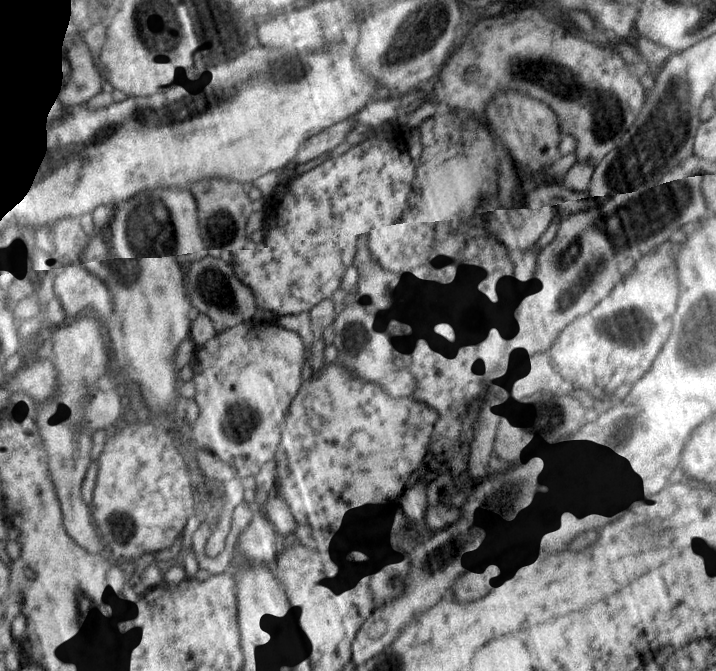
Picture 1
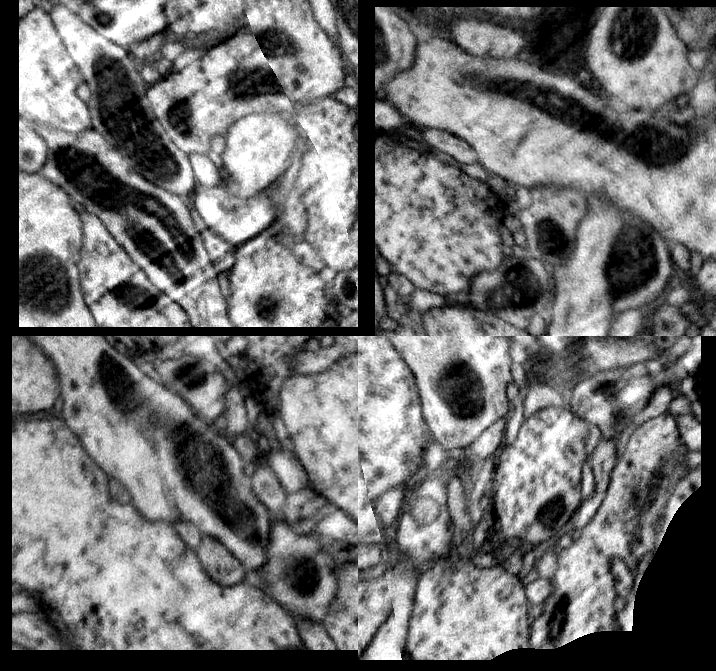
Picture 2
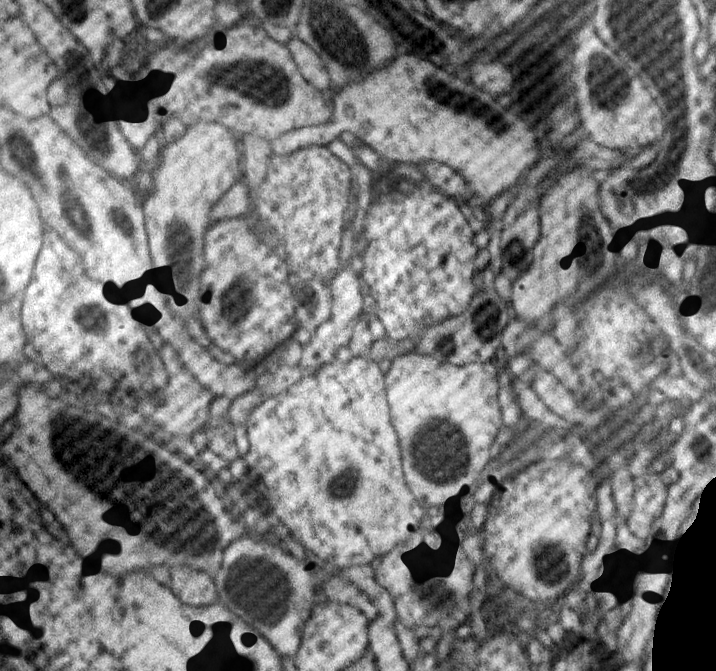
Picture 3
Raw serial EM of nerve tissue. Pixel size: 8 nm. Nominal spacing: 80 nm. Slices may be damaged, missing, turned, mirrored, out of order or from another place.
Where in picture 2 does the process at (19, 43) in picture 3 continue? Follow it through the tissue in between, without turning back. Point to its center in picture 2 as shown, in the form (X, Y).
(25, 68)

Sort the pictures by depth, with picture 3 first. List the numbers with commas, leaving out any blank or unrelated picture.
3, 2, 1

